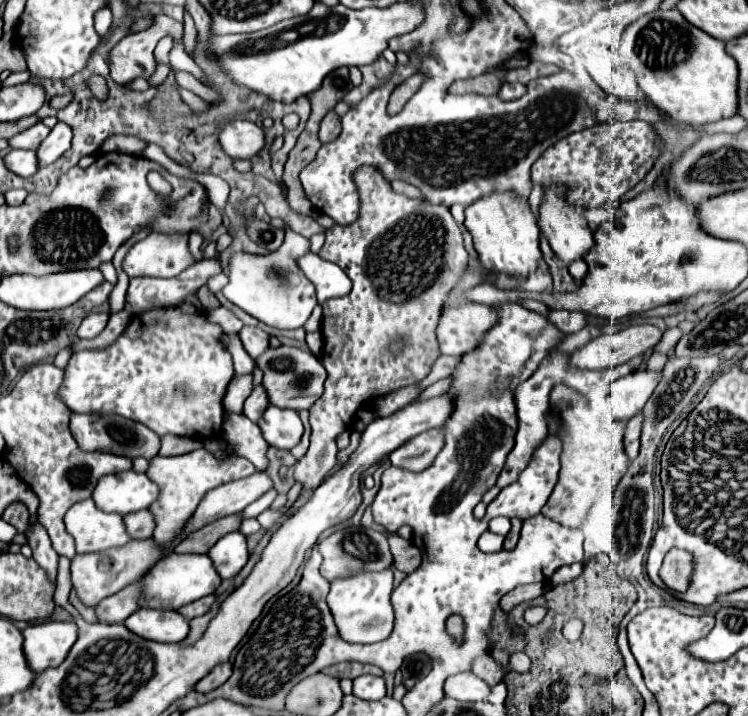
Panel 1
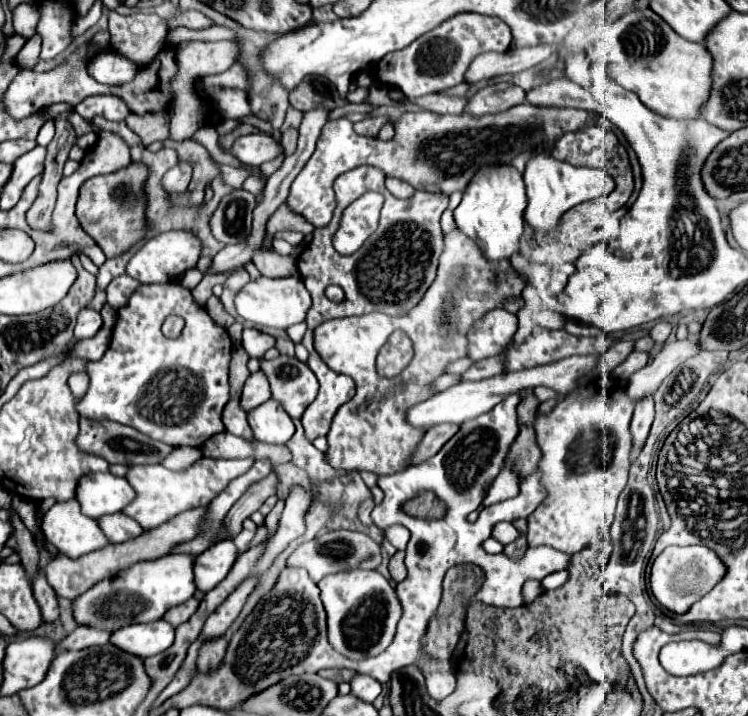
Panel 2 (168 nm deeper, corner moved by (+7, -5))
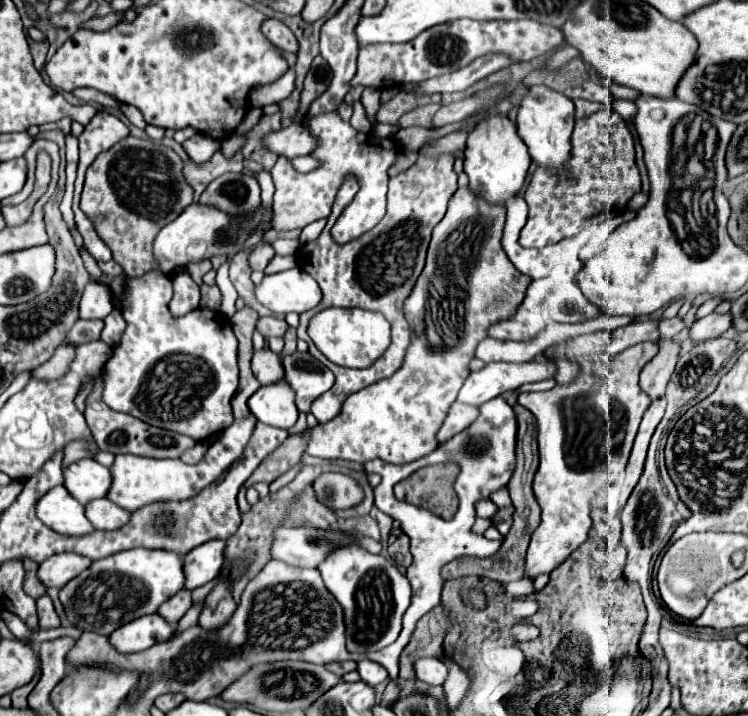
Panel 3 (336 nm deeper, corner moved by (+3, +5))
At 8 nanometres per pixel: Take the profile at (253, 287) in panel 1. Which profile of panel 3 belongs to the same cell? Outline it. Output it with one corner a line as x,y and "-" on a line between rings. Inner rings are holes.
300,268
264,276
262,284
256,286
258,302
270,308
274,314
302,314
316,308
320,296
318,284

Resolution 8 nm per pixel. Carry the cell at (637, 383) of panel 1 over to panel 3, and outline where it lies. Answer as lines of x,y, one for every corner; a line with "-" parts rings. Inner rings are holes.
708,314
700,318
692,328
690,328
690,338
700,342
700,340
710,340
726,334
732,326
732,314

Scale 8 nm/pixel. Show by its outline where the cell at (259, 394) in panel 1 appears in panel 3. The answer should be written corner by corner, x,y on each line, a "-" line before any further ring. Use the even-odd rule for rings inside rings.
266,346
262,350
256,350
254,358
252,358
252,372
262,386
282,380
284,378
284,368
282,368
280,354
274,354

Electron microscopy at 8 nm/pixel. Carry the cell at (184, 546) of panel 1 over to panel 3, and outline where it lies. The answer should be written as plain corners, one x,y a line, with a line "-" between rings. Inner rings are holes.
292,434
288,436
278,450
274,450
262,464
260,468
250,476
250,480
244,484
246,488
250,488
254,482
266,482
270,484
272,480
276,480
280,474
288,472
304,454
306,450
306,436
302,434

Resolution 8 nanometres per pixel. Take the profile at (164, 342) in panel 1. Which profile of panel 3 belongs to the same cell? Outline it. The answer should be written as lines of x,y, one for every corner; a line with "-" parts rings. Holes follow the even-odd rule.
150,272
142,278
132,278
126,284
124,310
126,330
118,346
114,346
110,360
104,364
104,392
102,400
116,412
126,412
150,426
182,432
194,440
208,440
216,432
226,430
232,422
230,398
238,388
236,348
238,340
226,316
208,308
196,308
188,316
174,318
168,312
172,298
172,280
162,272

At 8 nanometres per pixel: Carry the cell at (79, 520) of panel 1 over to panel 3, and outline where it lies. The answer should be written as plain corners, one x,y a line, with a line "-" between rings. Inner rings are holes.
64,486
48,490
36,502
36,516
54,532
68,536
82,536
94,530
84,516
84,506
78,504
78,500
74,500

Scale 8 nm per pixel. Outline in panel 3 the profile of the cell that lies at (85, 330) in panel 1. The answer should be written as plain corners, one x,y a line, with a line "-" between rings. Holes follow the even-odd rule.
88,282
80,300
80,318
106,318
112,310
112,292
108,284

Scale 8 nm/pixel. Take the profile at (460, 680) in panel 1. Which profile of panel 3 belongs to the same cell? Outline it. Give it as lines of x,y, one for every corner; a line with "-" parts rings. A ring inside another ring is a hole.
418,658
414,662
414,672
416,672
418,680
422,680
426,684
432,684
432,686
440,686
446,678
448,668
438,658

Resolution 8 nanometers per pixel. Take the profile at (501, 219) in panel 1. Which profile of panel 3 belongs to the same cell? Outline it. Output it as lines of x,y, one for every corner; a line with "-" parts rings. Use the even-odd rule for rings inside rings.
492,114
480,120
468,134
464,150
464,172
470,178
470,188
492,204
506,204
524,186
530,168
530,154
524,140
518,136
516,124
504,114

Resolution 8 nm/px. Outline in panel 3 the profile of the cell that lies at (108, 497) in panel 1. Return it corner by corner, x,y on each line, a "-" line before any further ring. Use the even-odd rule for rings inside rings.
94,458
78,460
64,470
64,486
80,504
104,498
106,488
110,488
110,470

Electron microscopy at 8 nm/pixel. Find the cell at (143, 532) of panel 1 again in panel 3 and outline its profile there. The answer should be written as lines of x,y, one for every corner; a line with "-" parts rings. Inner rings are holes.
106,498
90,500
84,506
84,514
96,530
116,530
122,524
126,524
126,520
130,518
130,512
126,512
124,508
118,508
116,504
110,504
110,500

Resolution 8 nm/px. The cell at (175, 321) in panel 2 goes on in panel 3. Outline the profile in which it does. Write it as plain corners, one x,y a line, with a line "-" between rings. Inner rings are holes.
180,272
172,278
174,296
168,304
172,316
184,316
198,308
200,302
200,288
192,282
192,278
186,272

